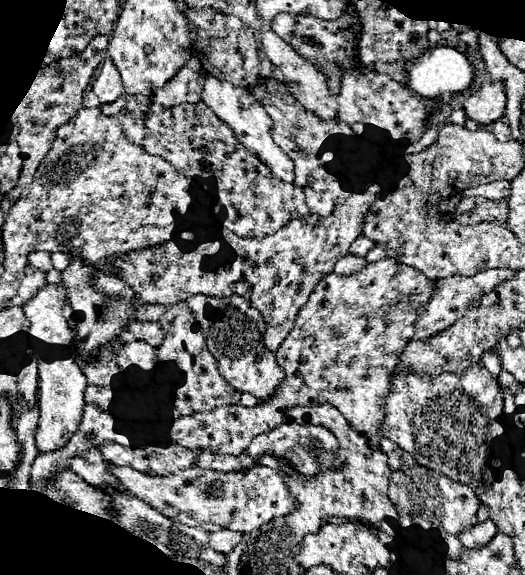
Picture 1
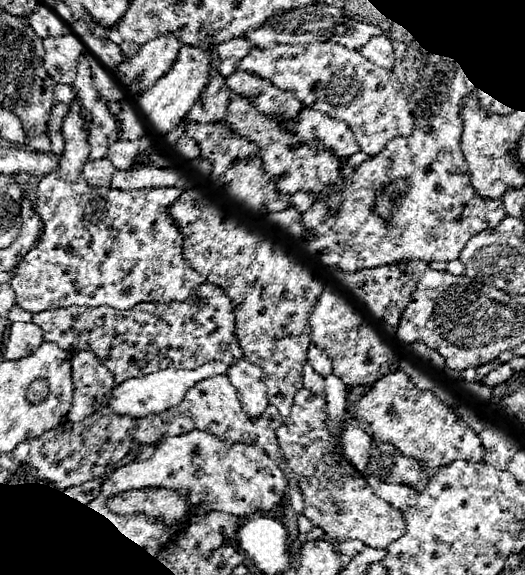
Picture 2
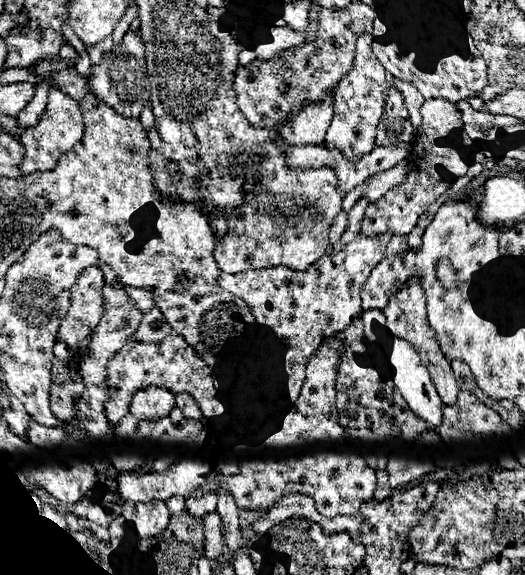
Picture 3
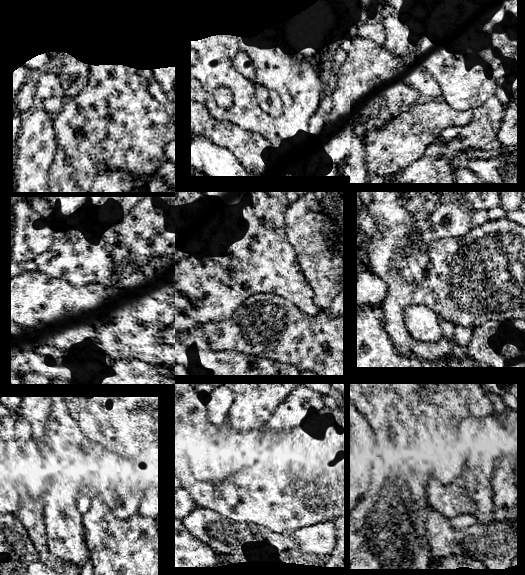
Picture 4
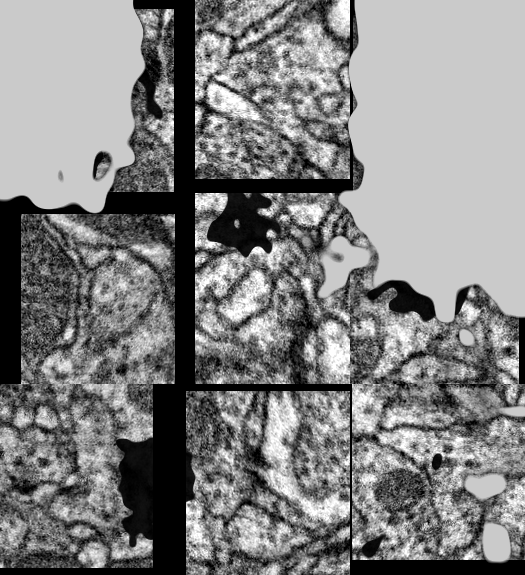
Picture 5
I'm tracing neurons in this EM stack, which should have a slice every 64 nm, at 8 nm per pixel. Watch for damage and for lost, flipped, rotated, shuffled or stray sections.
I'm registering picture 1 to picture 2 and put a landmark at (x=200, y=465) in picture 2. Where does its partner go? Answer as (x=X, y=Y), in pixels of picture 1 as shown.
(x=332, y=92)

